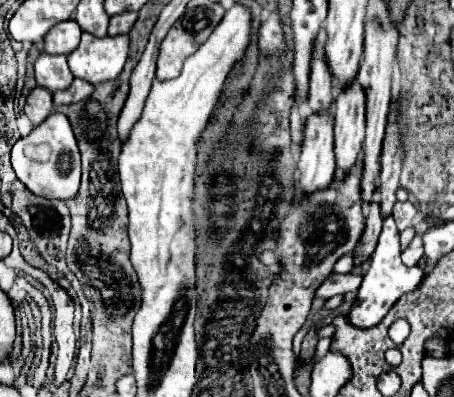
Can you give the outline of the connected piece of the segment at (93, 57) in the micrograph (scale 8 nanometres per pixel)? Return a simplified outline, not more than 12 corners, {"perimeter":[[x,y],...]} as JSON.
{"perimeter":[[82,33],[68,55],[74,77],[92,85],[116,79],[128,35]]}

